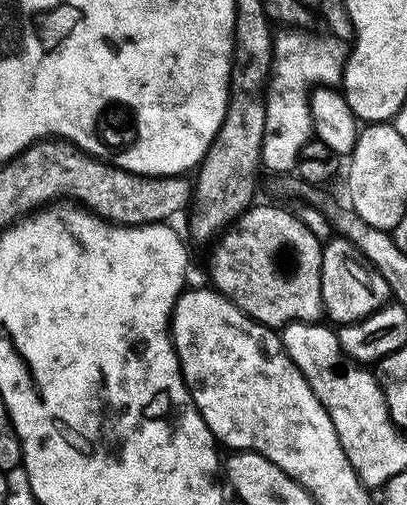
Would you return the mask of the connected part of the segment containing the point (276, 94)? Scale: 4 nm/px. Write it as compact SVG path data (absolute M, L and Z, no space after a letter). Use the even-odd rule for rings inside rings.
M303 30L278 31L273 37L273 64L265 89L265 129L263 130L263 144L261 146L261 163L273 172L289 174L296 169L301 159L303 146L313 136L313 123L309 109L309 94L318 86L337 86L342 83L345 75L347 59L347 44L338 40L336 36L322 34L316 36L313 32L299 32Z

